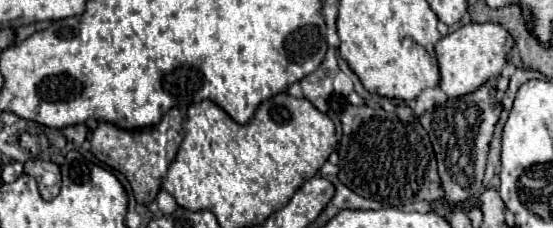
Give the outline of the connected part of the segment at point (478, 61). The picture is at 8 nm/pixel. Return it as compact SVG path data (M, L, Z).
M468 23L454 33L448 33L436 43L436 55L440 65L440 89L448 97L462 97L476 91L488 81L500 77L506 57L514 47L514 37L498 23Z

